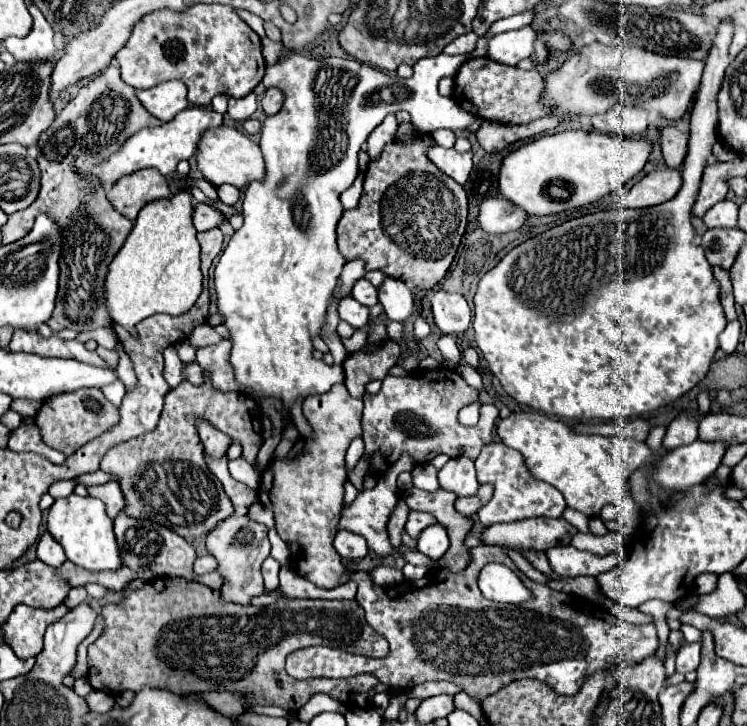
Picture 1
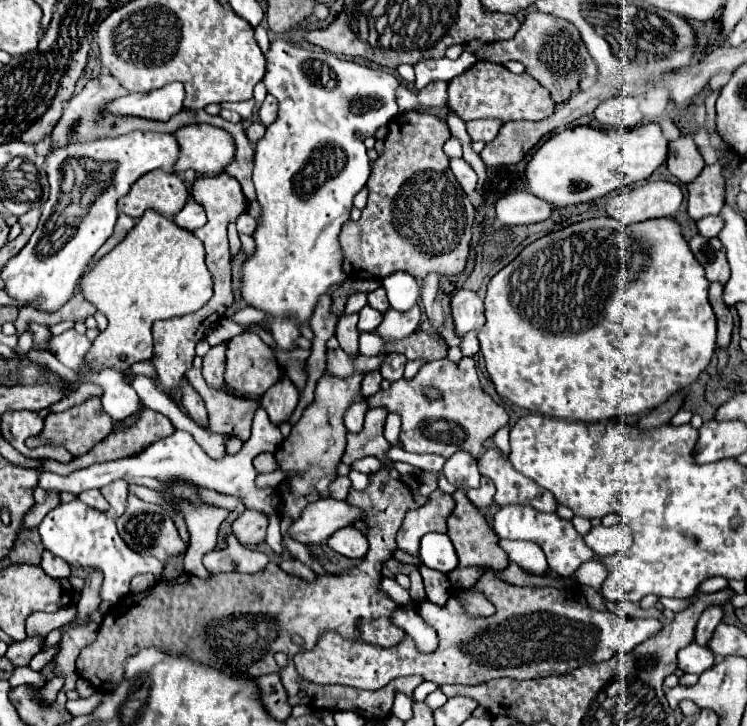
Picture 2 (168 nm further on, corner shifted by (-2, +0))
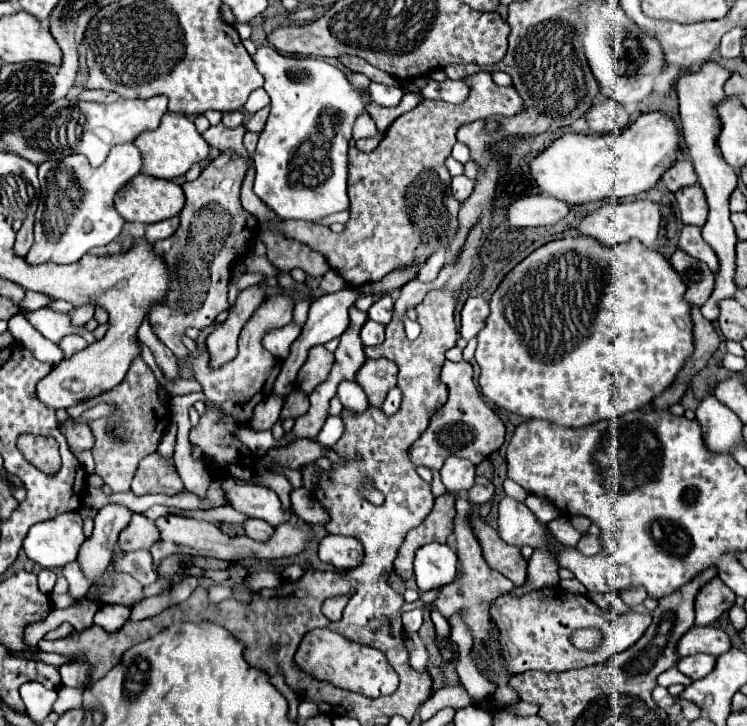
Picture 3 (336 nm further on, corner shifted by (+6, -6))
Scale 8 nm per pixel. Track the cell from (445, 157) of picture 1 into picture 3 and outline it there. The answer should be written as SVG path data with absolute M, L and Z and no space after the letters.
M455 176L451 180L451 192L459 202L465 202L471 196L473 188L475 188L475 182L469 180L467 176Z

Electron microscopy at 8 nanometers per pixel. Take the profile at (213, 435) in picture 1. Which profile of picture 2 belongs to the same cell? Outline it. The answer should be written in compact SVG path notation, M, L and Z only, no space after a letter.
M185 380L179 382L179 388L181 388L181 392L183 392L183 406L185 406L187 414L189 414L199 426L207 428L207 426L209 426L209 420L207 420L207 410L205 410L205 404L203 404L201 396L199 396L189 384L185 384Z

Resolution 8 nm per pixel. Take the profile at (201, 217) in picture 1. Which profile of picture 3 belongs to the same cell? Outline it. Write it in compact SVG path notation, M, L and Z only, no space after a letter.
M169 218L169 220L161 220L161 222L155 222L155 224L147 224L145 226L145 240L149 244L155 244L157 240L165 240L169 238L175 230L177 230L177 222L179 218Z

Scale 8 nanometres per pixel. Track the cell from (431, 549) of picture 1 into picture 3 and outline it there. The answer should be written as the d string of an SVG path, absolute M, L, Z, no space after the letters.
M425 544L415 554L415 580L421 592L443 588L457 576L457 556L447 544Z

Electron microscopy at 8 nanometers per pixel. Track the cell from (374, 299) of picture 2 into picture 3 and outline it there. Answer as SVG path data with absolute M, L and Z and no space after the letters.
M383 296L379 302L375 302L371 308L369 308L369 318L387 326L393 318L393 298L391 296Z

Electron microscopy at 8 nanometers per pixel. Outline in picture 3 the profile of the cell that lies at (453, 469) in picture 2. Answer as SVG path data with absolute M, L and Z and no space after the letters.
M449 456L441 468L441 480L447 492L467 492L475 482L475 466L469 460Z

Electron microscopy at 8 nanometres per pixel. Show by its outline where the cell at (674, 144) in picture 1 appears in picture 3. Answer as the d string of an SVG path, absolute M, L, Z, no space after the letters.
M677 160L661 178L665 182L665 186L671 192L677 192L685 186L693 186L697 184L697 174L693 170L693 164L689 160Z

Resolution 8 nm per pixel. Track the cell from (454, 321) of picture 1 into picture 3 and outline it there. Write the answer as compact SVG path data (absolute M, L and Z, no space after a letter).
M481 296L467 298L463 310L461 310L461 336L465 340L471 340L479 334L479 330L485 326L485 320L489 316L489 302Z

